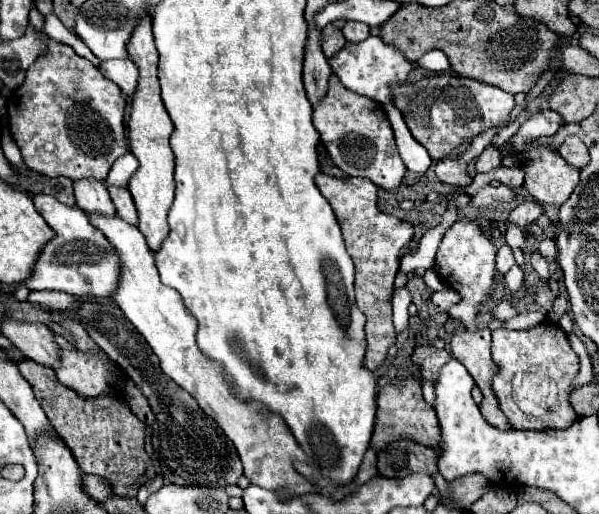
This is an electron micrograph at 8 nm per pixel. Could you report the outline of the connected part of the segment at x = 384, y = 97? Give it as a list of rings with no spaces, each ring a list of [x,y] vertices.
[[[368,37],[362,43],[346,43],[336,57],[330,59],[332,71],[340,77],[340,81],[356,91],[358,95],[370,97],[378,103],[392,103],[392,93],[390,93],[390,83],[394,81],[406,81],[412,63],[404,59],[400,51],[396,51],[392,45],[386,45],[380,37]]]

